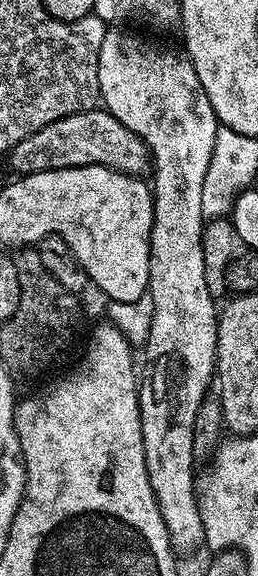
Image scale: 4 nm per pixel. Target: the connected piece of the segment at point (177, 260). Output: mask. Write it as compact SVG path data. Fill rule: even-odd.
M110 23L106 27L106 41L100 43L100 63L98 64L98 95L101 104L107 113L110 113L124 127L144 139L146 146L152 154L152 196L154 198L154 222L150 228L150 284L148 296L154 304L154 314L150 320L150 333L146 336L144 350L146 349L146 377L141 378L138 390L138 406L141 407L140 419L142 420L142 434L144 435L144 463L148 467L148 483L152 483L152 495L156 495L156 507L160 507L160 519L164 519L164 527L170 536L170 544L175 550L194 549L205 546L204 523L200 519L200 507L196 492L196 469L194 464L194 424L196 423L196 411L200 411L200 403L204 399L206 389L216 373L216 358L218 356L218 314L214 309L216 298L208 291L208 283L204 279L204 251L202 250L202 230L204 228L204 216L201 211L201 185L208 172L209 160L212 159L213 144L216 143L216 135L220 128L218 116L212 111L212 103L208 103L208 95L200 83L200 79L194 70L194 64L186 56L185 48L170 49L166 41L146 41L142 33L130 33L131 26L126 23Z

